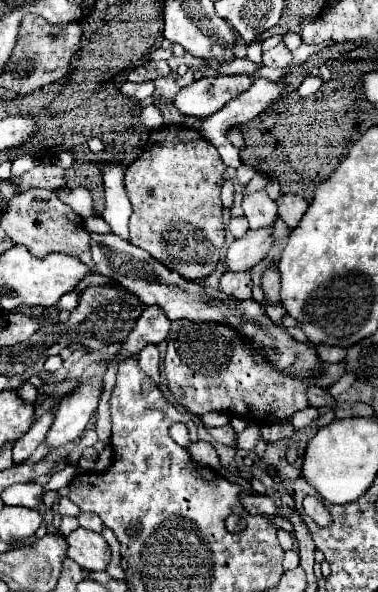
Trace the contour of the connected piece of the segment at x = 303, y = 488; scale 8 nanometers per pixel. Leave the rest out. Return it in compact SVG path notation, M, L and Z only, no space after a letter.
M299 476L297 480L295 480L295 484L293 484L293 498L295 498L295 506L297 506L297 510L299 512L303 512L303 506L301 506L301 502L303 502L303 498L305 496L317 496L317 490L303 478L303 476Z

